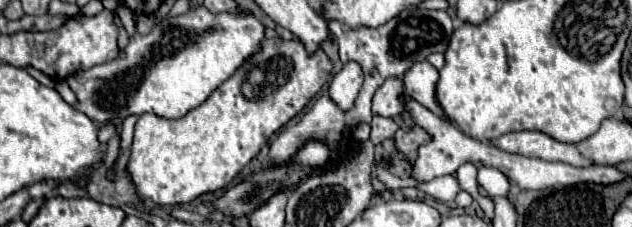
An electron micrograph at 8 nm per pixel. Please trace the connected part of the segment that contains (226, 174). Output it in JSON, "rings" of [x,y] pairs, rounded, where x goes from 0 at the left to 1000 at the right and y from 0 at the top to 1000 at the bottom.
{"rings":[[[421,167],[411,229],[399,238],[358,361],[351,361],[323,458],[301,485],[282,529],[259,529],[241,493],[218,520],[212,573],[212,634],[203,696],[203,758],[218,828],[222,872],[241,872],[247,899],[275,907],[294,899],[323,846],[354,828],[424,626],[424,599],[440,581],[459,520],[465,520],[494,423],[516,370],[525,326],[525,273],[509,211],[487,238],[475,176]]]}

